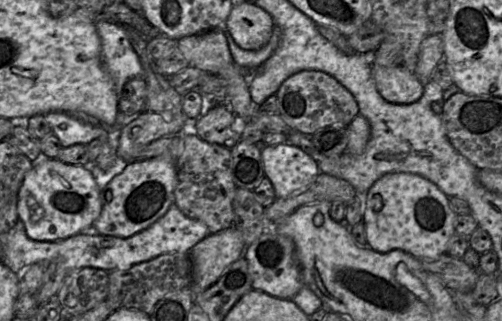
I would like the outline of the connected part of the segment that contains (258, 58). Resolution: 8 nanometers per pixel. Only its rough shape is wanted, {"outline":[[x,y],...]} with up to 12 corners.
{"outline":[[274,24],[266,45],[244,50],[234,41],[227,26],[221,29],[230,53],[240,67],[258,68],[277,49],[280,27]]}

